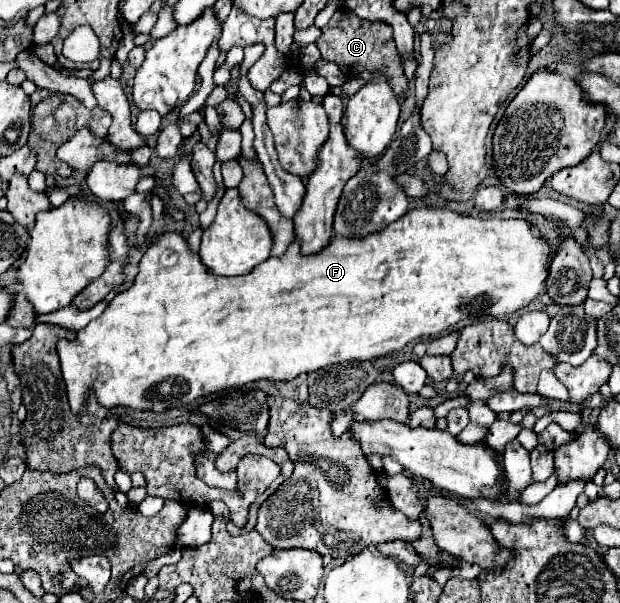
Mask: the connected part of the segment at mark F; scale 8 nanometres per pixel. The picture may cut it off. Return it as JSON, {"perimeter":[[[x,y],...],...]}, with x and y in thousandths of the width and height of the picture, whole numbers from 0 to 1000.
{"perimeter":[[[663,347],[647,363],[634,367],[621,383],[611,383],[608,390],[592,390],[592,396],[534,396],[531,410],[524,416],[515,416],[511,423],[485,423],[485,403],[479,396],[469,403],[466,416],[453,426],[434,426],[421,439],[415,439],[402,456],[389,456],[382,463],[350,463],[350,456],[337,456],[331,443],[324,443],[324,426],[318,416],[305,413],[302,396],[289,383],[266,383],[256,390],[234,423],[224,433],[224,453],[218,459],[218,469],[189,489],[169,512],[163,526],[147,532],[137,546],[124,549],[121,569],[98,562],[92,572],[92,585],[98,592],[98,615],[108,638],[108,655],[115,678],[121,685],[134,682],[134,668],[144,655],[144,648],[153,652],[156,665],[169,678],[182,675],[208,675],[224,682],[266,682],[276,675],[289,675],[298,668],[308,668],[318,658],[360,648],[366,642],[389,642],[405,632],[418,629],[440,629],[440,632],[469,632],[485,619],[511,615],[524,605],[547,602],[547,599],[566,599],[566,595],[605,595],[634,582],[650,579],[660,566],[676,559],[695,559],[708,556],[711,549],[724,546],[727,539],[740,536],[744,529],[779,529],[779,526],[821,526],[834,512],[853,506],[866,486],[876,479],[876,469],[882,463],[882,439],[889,433],[889,410],[885,403],[863,390],[856,373],[844,363],[773,363],[756,357],[740,357],[727,347]]]}

